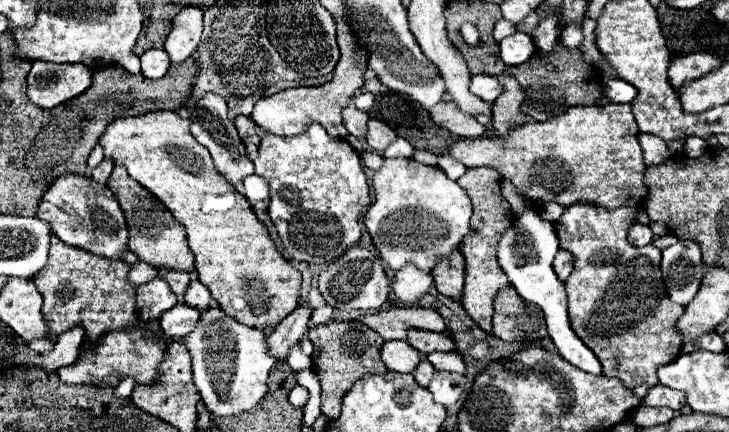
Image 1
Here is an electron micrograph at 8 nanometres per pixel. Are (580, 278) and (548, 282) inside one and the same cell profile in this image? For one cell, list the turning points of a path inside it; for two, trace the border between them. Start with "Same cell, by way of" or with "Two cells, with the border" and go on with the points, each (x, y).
Two cells, with the border (565, 283), (570, 324), (578, 338), (596, 356)

